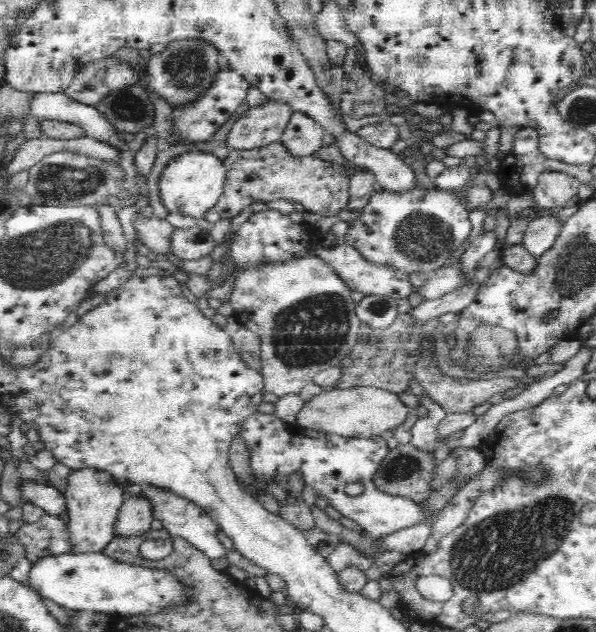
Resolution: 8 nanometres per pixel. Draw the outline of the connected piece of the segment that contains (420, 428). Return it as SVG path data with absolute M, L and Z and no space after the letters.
M412 384L410 386L410 395L413 395L413 402L416 404L421 404L428 410L428 417L422 420L418 420L412 424L412 439L411 444L416 449L426 453L428 455L433 455L433 452L437 450L438 439L436 435L436 424L444 418L444 414L447 414L445 410L442 410L441 406L430 402L426 396L422 396L422 390L418 384Z

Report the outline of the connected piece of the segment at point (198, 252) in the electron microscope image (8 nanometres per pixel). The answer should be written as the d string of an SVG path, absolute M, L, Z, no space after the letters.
M198 225L192 228L173 226L167 248L180 259L191 260L211 254L217 245L214 244L214 238L209 234L209 230L202 230Z

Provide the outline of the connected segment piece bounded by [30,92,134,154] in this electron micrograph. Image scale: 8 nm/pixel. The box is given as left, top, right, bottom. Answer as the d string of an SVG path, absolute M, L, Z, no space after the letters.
M64 92L39 94L32 102L30 114L37 120L56 118L76 123L82 127L86 136L112 147L118 154L132 154L134 150L96 105L78 102Z

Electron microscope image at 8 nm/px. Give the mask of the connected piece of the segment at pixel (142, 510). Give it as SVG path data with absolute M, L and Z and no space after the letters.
M130 498L123 501L113 526L113 540L128 540L146 534L155 523L151 518L151 508L145 500Z

